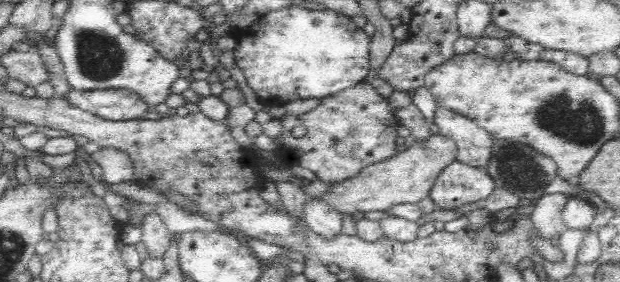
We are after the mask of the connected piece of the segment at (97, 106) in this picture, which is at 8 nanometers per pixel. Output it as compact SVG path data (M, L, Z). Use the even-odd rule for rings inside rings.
M129 89L68 90L63 98L72 107L97 115L108 121L130 121L142 118L148 107L140 96Z

